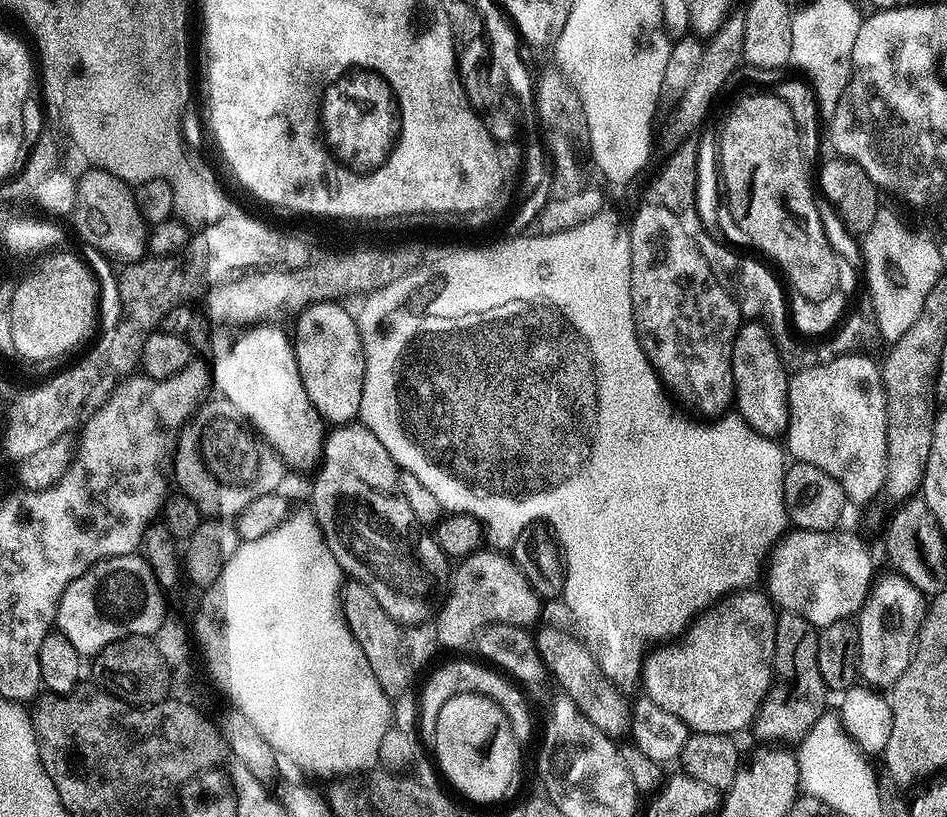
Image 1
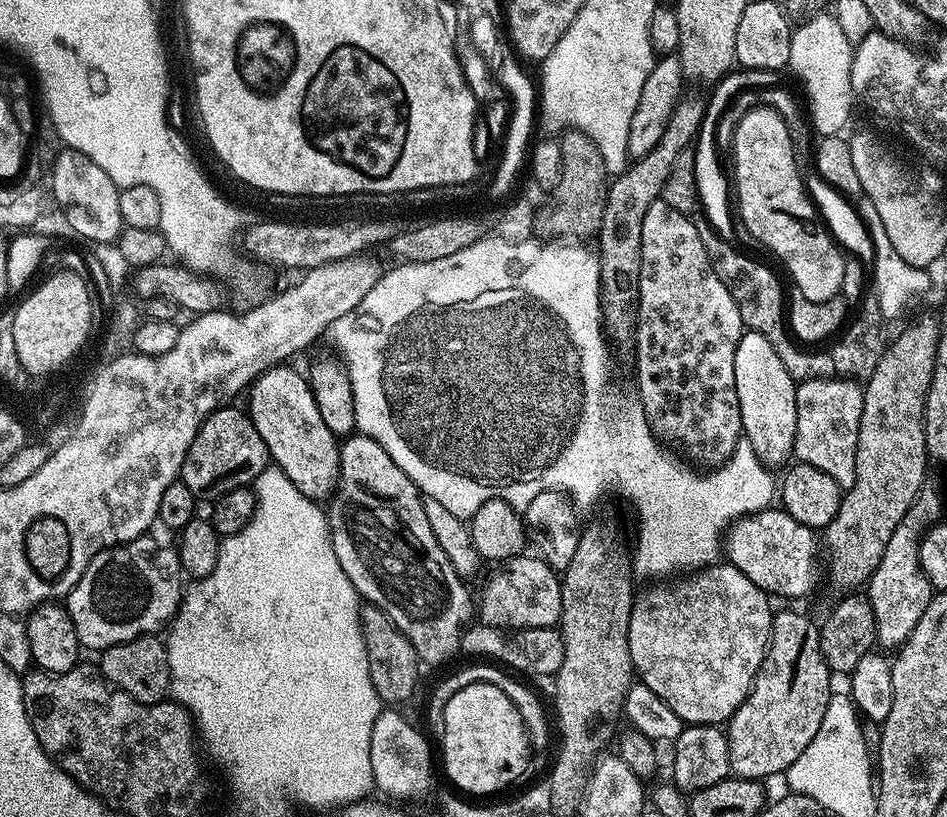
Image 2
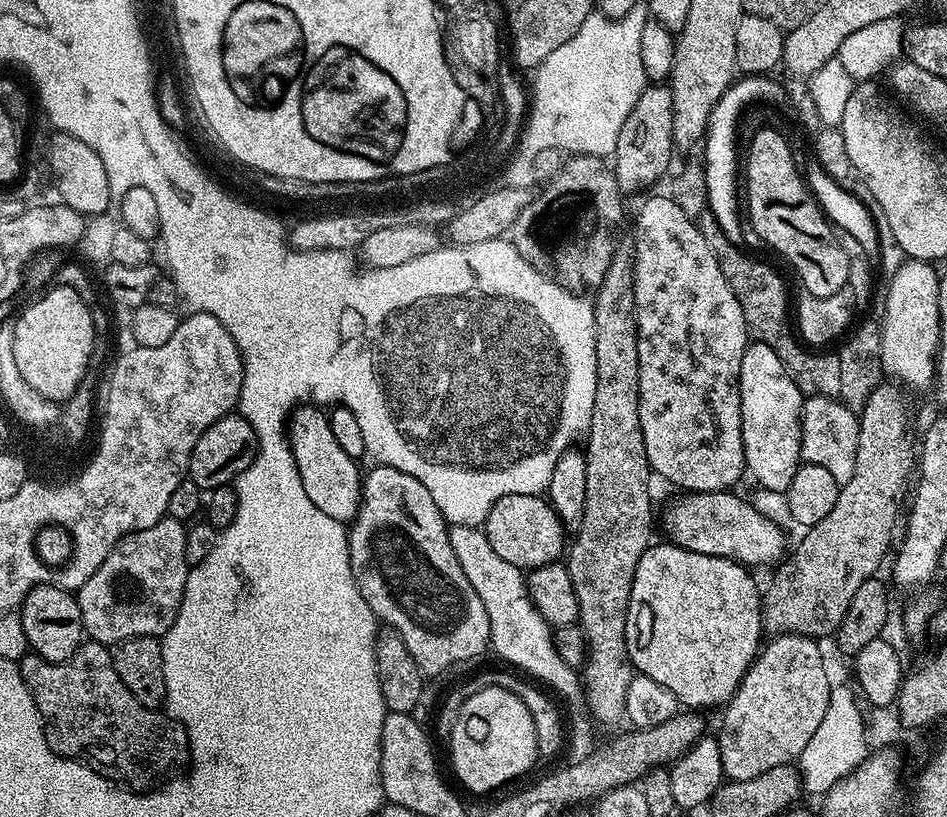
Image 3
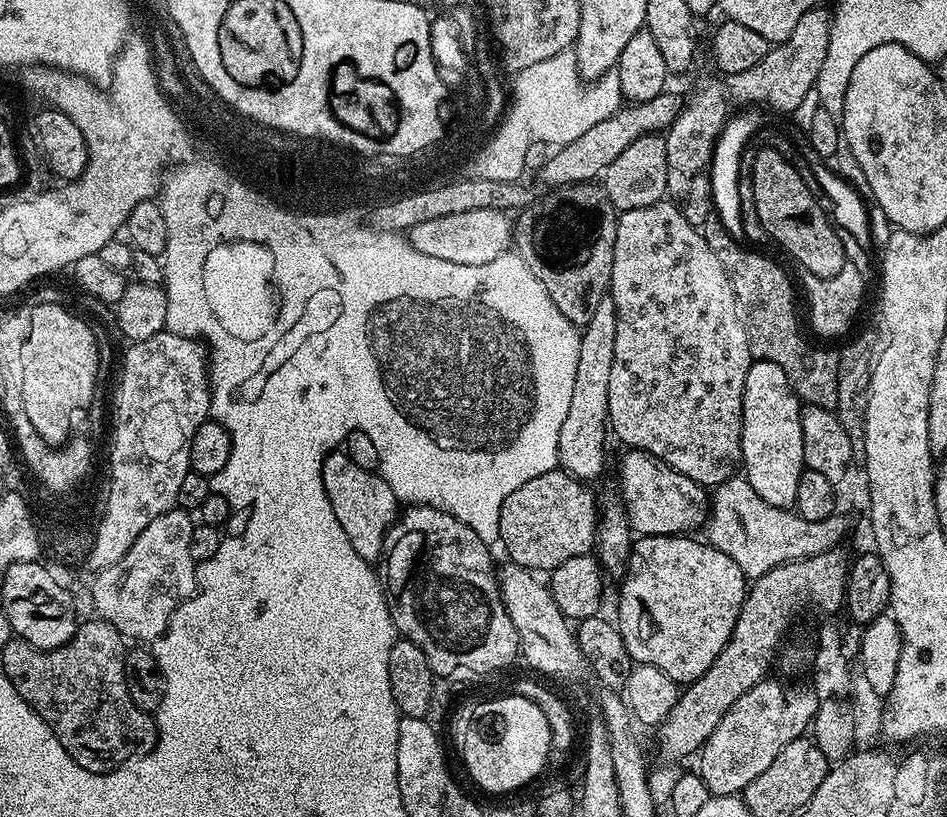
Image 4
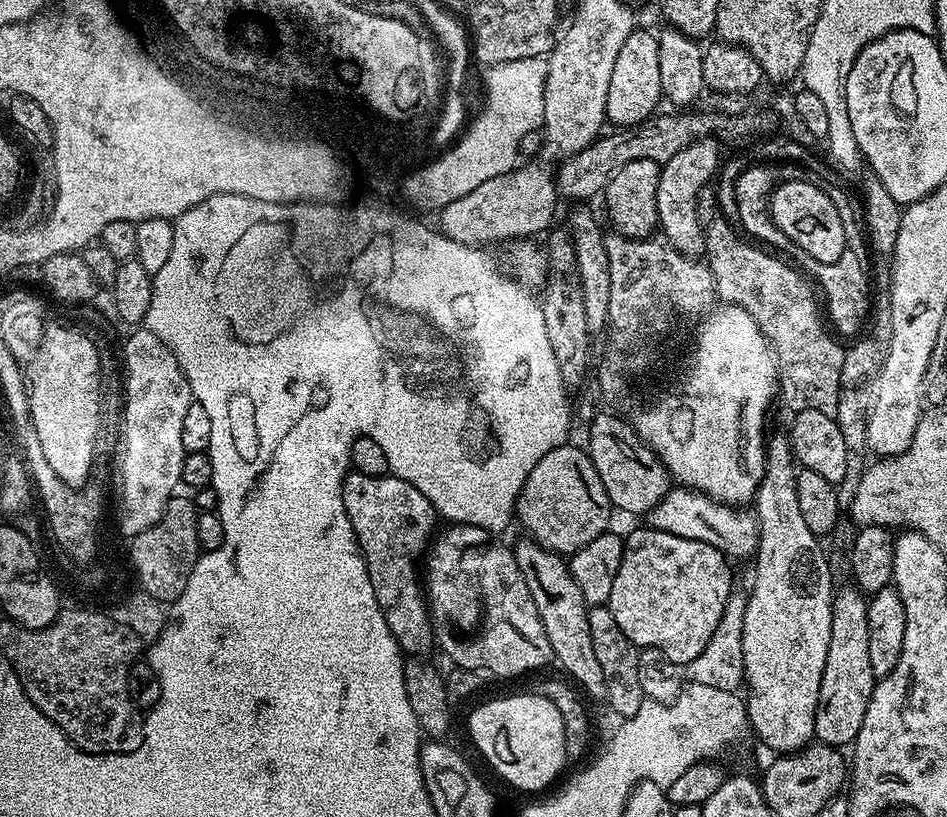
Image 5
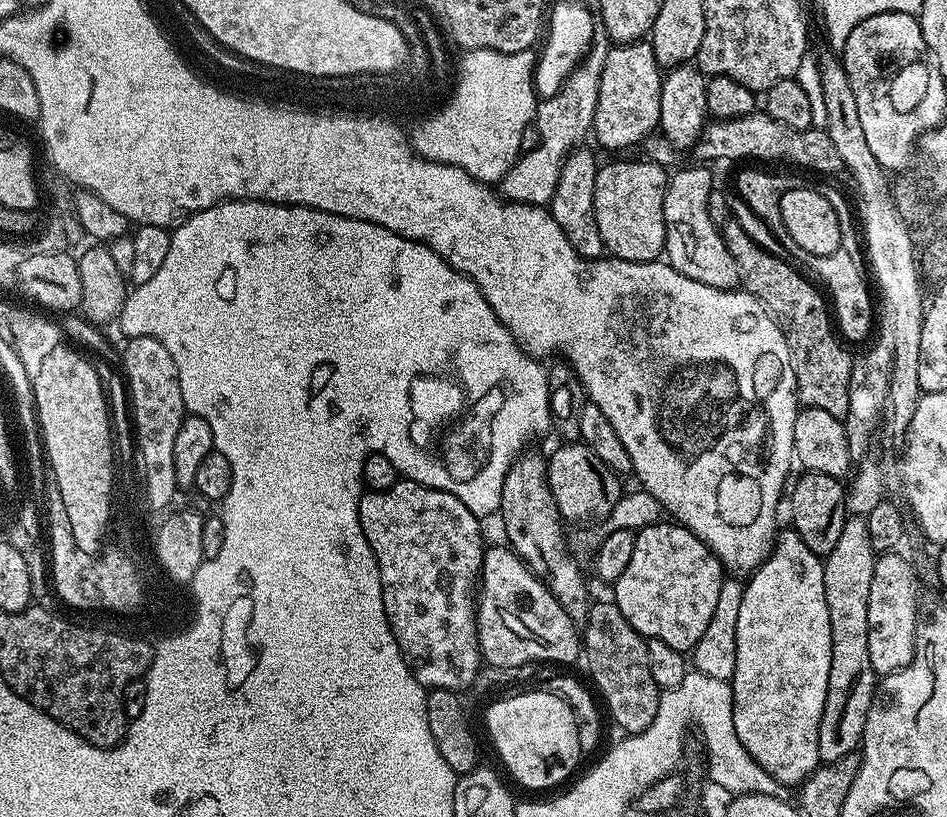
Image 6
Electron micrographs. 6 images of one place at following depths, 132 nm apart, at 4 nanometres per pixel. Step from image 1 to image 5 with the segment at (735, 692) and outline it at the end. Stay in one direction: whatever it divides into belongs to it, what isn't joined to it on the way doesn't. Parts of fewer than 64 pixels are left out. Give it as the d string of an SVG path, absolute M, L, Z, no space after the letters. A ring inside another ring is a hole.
M649 526L636 528L632 533L627 533L624 536L622 566L618 566L618 575L614 578L614 586L610 589L610 598L606 607L610 610L610 614L614 614L618 626L622 626L622 634L626 634L626 638L630 638L630 642L634 642L637 648L657 648L658 650L662 650L662 654L666 654L666 658L670 658L670 662L685 666L693 662L694 658L698 657L698 654L701 654L702 650L705 649L710 636L718 627L719 619L722 618L727 599L730 598L734 591L734 585L732 585L732 568L728 564L732 565L729 557L706 542L680 538L676 534L663 533L662 530L656 530Z

